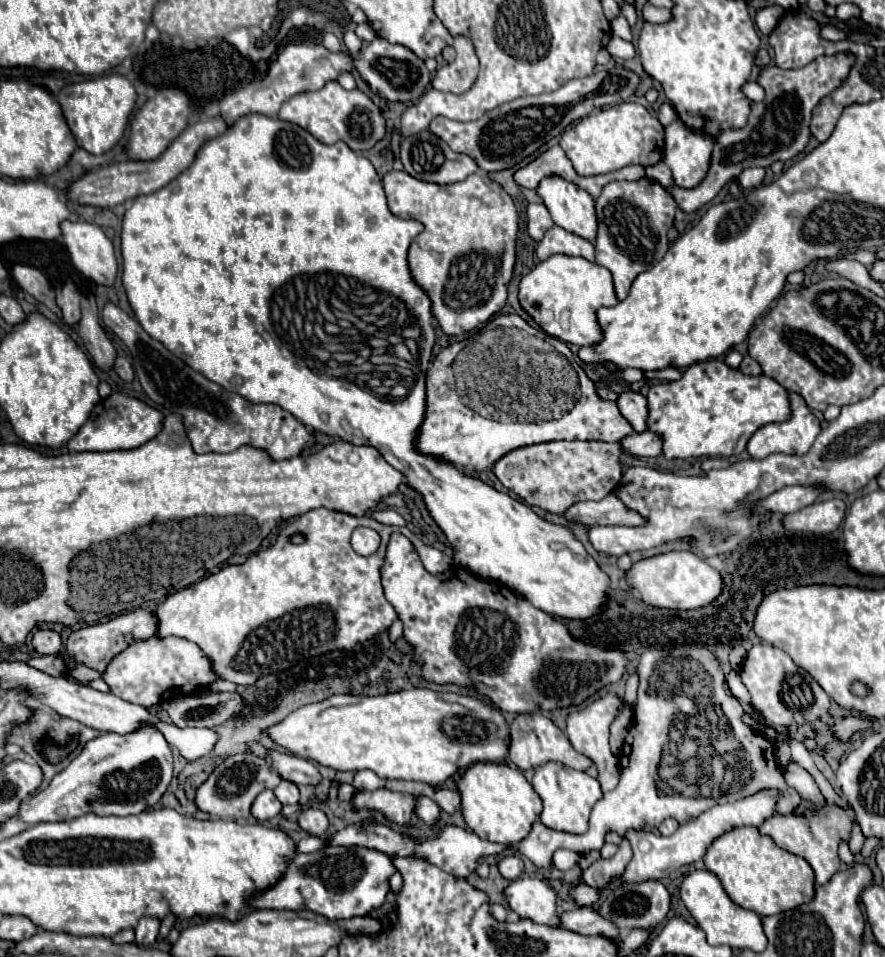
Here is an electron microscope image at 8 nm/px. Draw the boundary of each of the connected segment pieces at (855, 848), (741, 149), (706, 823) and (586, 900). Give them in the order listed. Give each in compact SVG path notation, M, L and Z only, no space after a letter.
M855 821L855 827L851 829L849 847L851 847L851 851L853 851L853 853L859 853L859 851L861 851L861 847L863 847L863 843L865 843L865 835L861 833L861 827L859 827L859 823Z
M839 53L839 55L821 55L813 63L799 67L799 69L779 69L775 65L767 65L761 69L757 83L765 89L765 99L759 103L751 103L751 113L747 119L747 125L741 129L723 129L713 147L711 165L705 175L705 179L693 187L683 189L673 183L671 169L661 161L657 165L647 167L647 177L657 181L661 187L669 189L673 199L677 201L679 209L683 213L693 213L705 203L709 203L721 187L733 179L739 177L743 169L747 167L769 167L773 161L787 161L801 153L811 137L809 133L809 121L813 107L829 93L833 93L837 87L843 85L847 79L851 67L855 63L855 55L851 53Z
M761 791L753 797L747 797L747 799L741 799L741 801L735 801L735 803L715 805L713 809L705 811L697 819L691 819L691 821L679 825L679 829L669 837L645 833L645 831L629 831L625 837L631 843L635 843L635 847L633 847L631 863L625 867L623 875L619 877L621 883L641 883L641 881L647 881L647 879L663 879L663 877L669 877L671 871L703 859L707 847L719 835L723 835L723 833L727 833L735 827L745 827L745 825L759 827L759 823L769 819L775 813L775 801L777 801L775 791Z
M579 881L577 885L573 885L573 887L569 889L569 895L571 895L571 899L575 901L577 907L593 907L593 905L599 901L599 897L603 895L605 889L607 889L607 887L595 889L595 887L589 887L585 881Z

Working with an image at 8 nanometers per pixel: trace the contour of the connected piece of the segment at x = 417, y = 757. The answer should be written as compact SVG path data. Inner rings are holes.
M425 687L375 697L331 695L323 701L295 709L265 733L275 745L291 751L293 755L313 759L319 765L331 767L335 771L369 769L381 779L423 781L429 785L441 785L445 779L453 777L459 771L465 771L477 761L501 763L505 761L509 749L509 723L499 709L483 703L475 696L431 691Z

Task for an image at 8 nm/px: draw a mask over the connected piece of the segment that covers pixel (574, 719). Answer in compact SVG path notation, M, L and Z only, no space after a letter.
M607 693L607 697L595 699L591 705L569 715L569 719L567 719L567 737L579 753L583 753L585 757L589 757L593 761L593 765L597 767L597 773L599 773L597 779L599 779L603 791L611 791L619 783L619 761L609 751L609 725L613 723L619 707L621 707L621 699L615 697L613 693Z

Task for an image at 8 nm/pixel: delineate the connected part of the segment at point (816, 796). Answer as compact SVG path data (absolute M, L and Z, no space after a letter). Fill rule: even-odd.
M789 763L789 767L783 769L785 781L797 789L797 793L809 803L809 807L819 807L819 803L825 803L825 797L821 795L815 779L797 763Z

